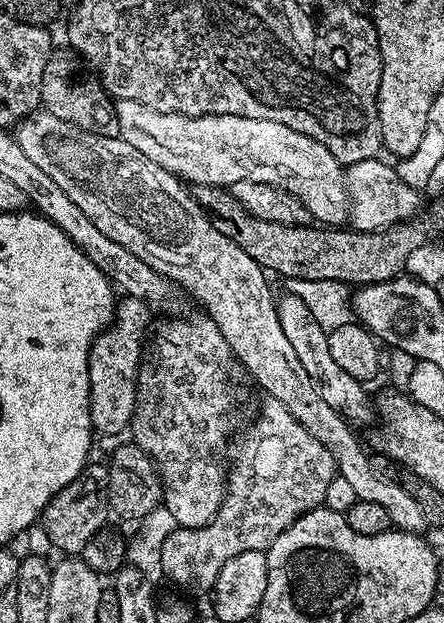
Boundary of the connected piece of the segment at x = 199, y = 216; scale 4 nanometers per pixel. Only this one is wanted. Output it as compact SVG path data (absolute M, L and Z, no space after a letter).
M35 111L28 117L17 122L16 139L20 147L24 147L24 155L48 175L48 179L54 182L108 235L108 239L116 239L120 247L128 247L132 255L144 259L148 267L160 271L170 281L174 281L185 291L190 293L203 305L205 316L211 317L228 347L233 351L235 358L254 376L254 381L264 391L266 397L271 397L280 402L313 435L328 451L334 455L337 476L348 479L348 484L355 489L360 501L368 503L380 503L384 511L388 511L388 519L391 526L401 529L403 533L421 534L427 528L424 513L420 505L412 499L408 492L399 485L398 481L380 479L376 471L372 471L367 450L362 450L358 437L353 433L352 425L338 411L334 410L320 399L316 386L304 371L303 364L296 359L295 350L288 343L283 328L280 327L278 318L278 306L276 297L270 294L270 285L266 282L267 270L261 269L248 255L248 251L242 251L228 235L216 231L214 224L210 222L210 216L200 207L193 192L179 178L175 177L164 167L152 163L148 155L140 155L136 147L132 147L123 141L121 137L105 137L104 135L92 135L72 123L64 123L64 119L56 119L56 115L45 111Z

